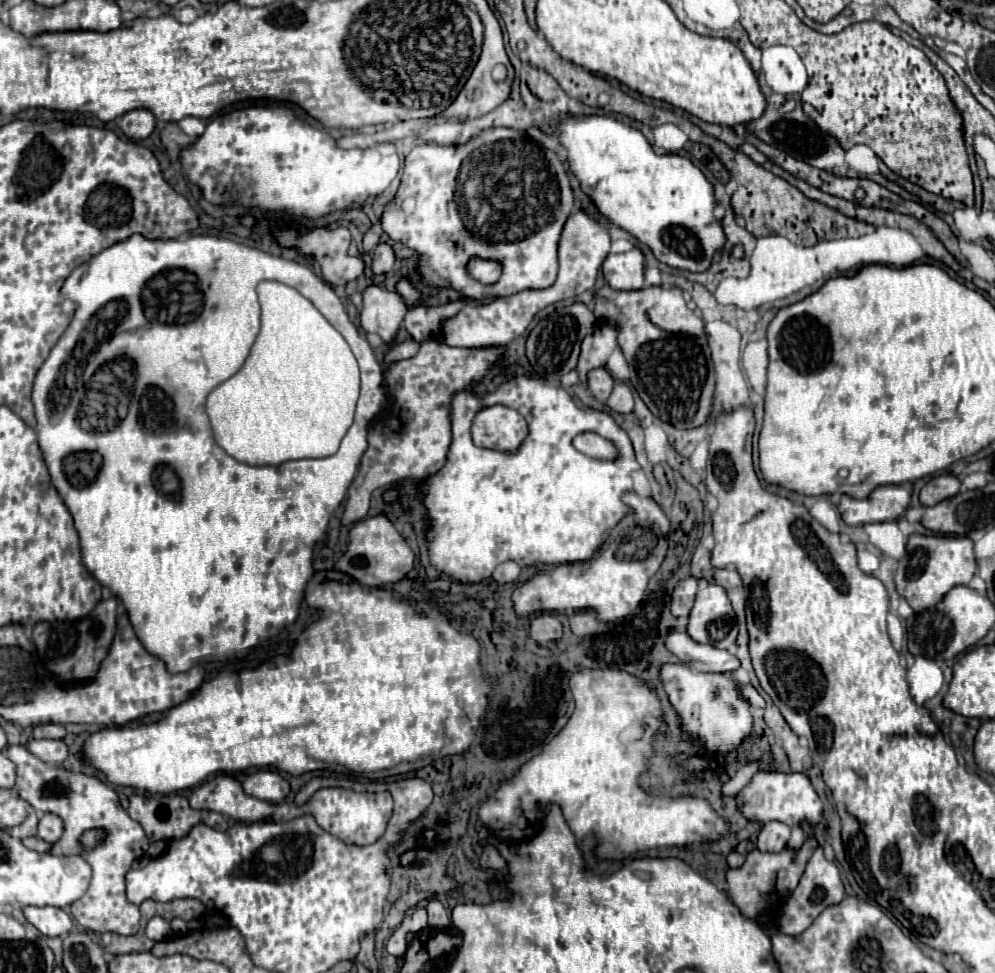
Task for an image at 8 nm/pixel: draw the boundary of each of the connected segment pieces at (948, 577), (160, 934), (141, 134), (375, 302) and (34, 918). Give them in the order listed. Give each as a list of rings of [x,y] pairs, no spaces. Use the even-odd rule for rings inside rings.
[[[911,535],[907,541],[907,553],[897,565],[895,585],[899,595],[919,611],[937,605],[947,591],[957,585],[967,585],[977,573],[977,561],[973,553],[973,541],[969,537],[933,537],[933,535]]]
[[[153,917],[153,919],[147,923],[145,933],[147,933],[147,937],[153,939],[153,941],[167,941],[167,939],[171,939],[171,935],[173,935],[169,921],[165,921],[163,917]]]
[[[135,109],[135,111],[129,111],[121,117],[119,127],[129,139],[141,141],[141,139],[147,139],[153,133],[155,117],[147,109]]]
[[[369,285],[363,291],[361,327],[367,333],[377,333],[387,343],[391,343],[405,313],[407,313],[407,305],[397,293],[381,289],[377,285]]]
[[[23,907],[25,919],[47,937],[63,937],[73,929],[73,919],[59,907]]]

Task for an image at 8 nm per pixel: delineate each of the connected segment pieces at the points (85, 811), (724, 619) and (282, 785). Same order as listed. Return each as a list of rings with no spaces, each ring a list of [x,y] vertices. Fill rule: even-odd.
[[[7,745],[7,757],[17,765],[17,791],[35,811],[57,813],[65,823],[63,837],[51,847],[55,855],[79,855],[93,869],[91,893],[85,893],[71,905],[71,913],[79,925],[91,929],[95,933],[121,933],[133,935],[139,929],[139,907],[127,901],[125,895],[125,873],[131,869],[131,863],[146,855],[151,841],[143,831],[143,827],[133,821],[121,807],[117,793],[103,783],[101,779],[85,773],[73,773],[57,765],[43,763],[33,753],[27,751],[25,745]],[[101,827],[107,832],[105,841],[93,849],[83,851],[79,845],[79,835],[87,829]]]
[[[709,585],[697,593],[689,615],[687,633],[693,641],[727,649],[737,639],[737,621],[727,593],[719,585]]]
[[[257,771],[253,775],[247,775],[247,779],[243,781],[243,789],[251,797],[257,797],[261,801],[267,799],[273,803],[281,803],[291,791],[289,781],[275,771]]]

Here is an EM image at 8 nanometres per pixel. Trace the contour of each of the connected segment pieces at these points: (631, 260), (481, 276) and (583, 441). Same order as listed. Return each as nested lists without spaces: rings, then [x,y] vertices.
[[[633,247],[627,253],[615,255],[609,253],[603,261],[603,279],[611,289],[643,289],[643,273],[645,273],[645,257]]]
[[[473,257],[467,263],[467,271],[473,279],[477,279],[483,285],[493,285],[499,281],[501,277],[501,263],[499,261],[491,261],[491,259],[479,259]]]
[[[581,433],[575,437],[573,445],[581,453],[596,459],[613,461],[619,456],[613,441],[597,435],[597,433]]]

